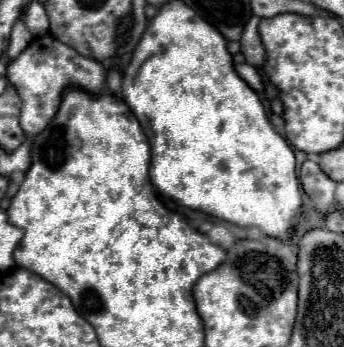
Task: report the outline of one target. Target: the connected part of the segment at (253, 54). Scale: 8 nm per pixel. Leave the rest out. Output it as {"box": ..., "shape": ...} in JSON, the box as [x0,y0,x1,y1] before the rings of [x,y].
{"box":[241,16,265,68],"shape":[[[251,16],[249,24],[245,24],[245,32],[241,34],[241,54],[245,56],[245,62],[261,68],[261,64],[265,62],[265,48],[261,44],[261,36],[257,32],[257,24],[259,24],[259,16]]]}

